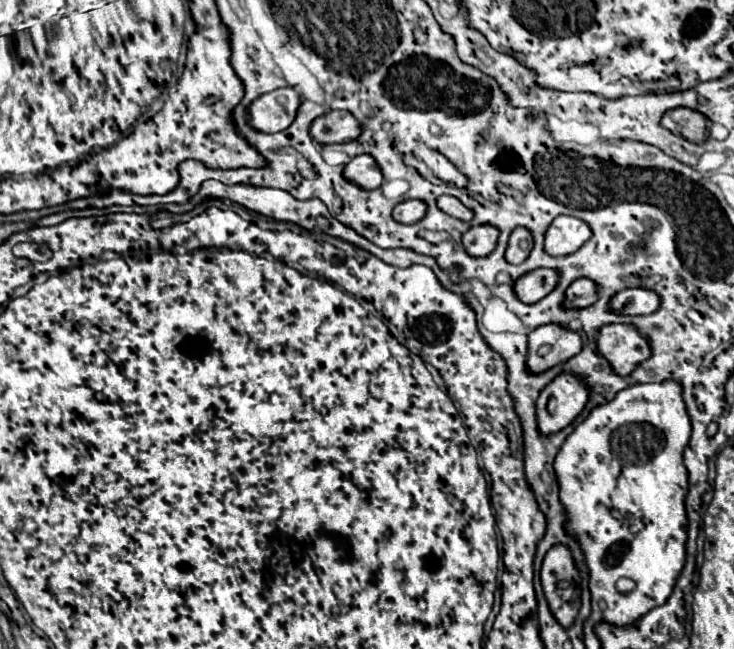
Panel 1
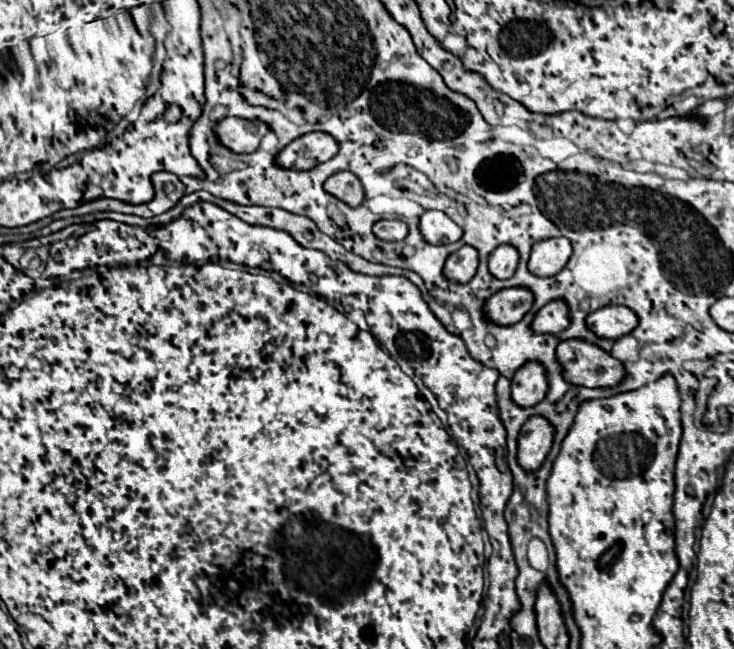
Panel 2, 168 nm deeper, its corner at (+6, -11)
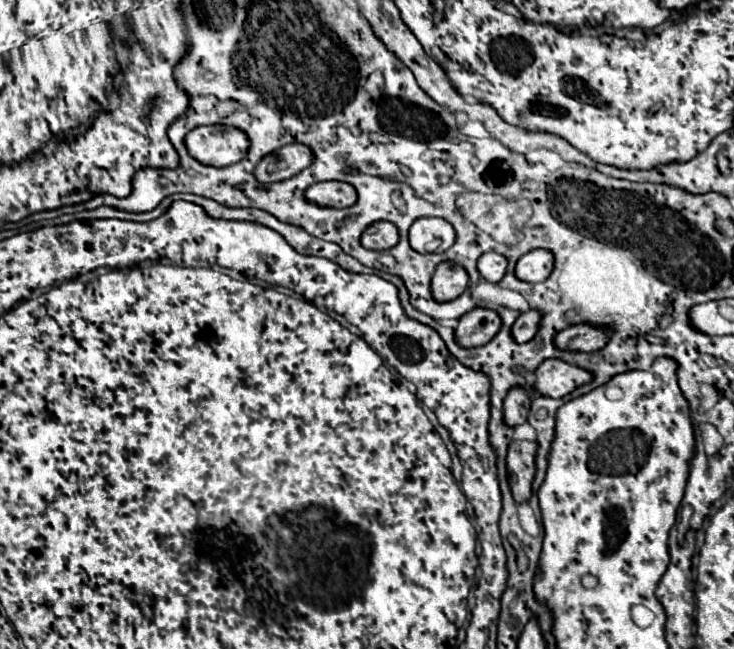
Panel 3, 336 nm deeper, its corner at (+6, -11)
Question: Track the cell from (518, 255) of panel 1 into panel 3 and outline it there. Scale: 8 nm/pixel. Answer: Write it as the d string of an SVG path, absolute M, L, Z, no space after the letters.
M489 251L477 259L477 271L489 283L499 283L501 277L505 275L505 269L507 269L507 259L499 253Z

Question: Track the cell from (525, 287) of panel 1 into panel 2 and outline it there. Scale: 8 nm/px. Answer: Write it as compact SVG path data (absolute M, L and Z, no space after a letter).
M527 287L501 289L485 303L485 315L497 325L513 325L533 307L533 291Z

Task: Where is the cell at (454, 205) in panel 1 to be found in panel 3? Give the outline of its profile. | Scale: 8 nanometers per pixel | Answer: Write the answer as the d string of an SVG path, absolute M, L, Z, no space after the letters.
M421 217L409 227L409 245L417 253L423 253L425 245L433 239L441 239L441 247L437 249L437 253L447 251L455 243L453 225L441 217Z

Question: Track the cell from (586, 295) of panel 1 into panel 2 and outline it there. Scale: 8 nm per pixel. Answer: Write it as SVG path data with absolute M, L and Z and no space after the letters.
M563 299L547 303L531 323L535 333L561 333L569 327L569 305Z

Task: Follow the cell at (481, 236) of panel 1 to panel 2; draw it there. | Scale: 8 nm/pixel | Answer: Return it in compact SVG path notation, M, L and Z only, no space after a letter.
M463 245L459 251L449 255L445 263L445 277L459 283L467 283L477 271L477 263L479 263L477 249Z

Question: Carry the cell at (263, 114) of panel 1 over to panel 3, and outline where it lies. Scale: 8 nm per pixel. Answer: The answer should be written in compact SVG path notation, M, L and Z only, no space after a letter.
M209 125L197 127L185 135L185 147L195 161L211 167L227 167L241 161L247 153L249 139L233 127Z

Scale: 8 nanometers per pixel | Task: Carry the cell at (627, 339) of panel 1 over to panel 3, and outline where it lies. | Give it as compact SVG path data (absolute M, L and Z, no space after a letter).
M547 359L535 371L533 389L543 397L559 399L587 381L591 381L591 373L587 373L585 369L569 365L561 359Z

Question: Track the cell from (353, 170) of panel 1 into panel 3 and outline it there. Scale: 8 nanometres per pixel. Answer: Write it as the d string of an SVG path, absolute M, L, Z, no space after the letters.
M341 181L315 183L305 191L305 197L311 203L317 203L319 207L335 207L335 209L351 207L357 201L355 189L349 183L341 183Z

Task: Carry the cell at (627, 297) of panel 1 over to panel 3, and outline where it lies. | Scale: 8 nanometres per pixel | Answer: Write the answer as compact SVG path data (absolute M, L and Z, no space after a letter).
M573 325L567 327L565 331L559 331L553 339L557 349L563 351L583 351L583 353L593 353L605 347L605 343L609 341L607 331L593 327L593 325Z

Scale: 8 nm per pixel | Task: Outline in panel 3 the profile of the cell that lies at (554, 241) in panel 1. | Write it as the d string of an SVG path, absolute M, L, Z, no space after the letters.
M533 249L525 253L515 267L517 279L527 283L545 281L551 271L553 271L553 255L551 251L545 251L545 249Z

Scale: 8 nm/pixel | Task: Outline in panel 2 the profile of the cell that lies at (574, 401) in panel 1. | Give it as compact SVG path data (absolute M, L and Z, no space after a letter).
M533 415L525 421L519 435L519 465L525 471L537 471L553 445L555 427L543 415Z

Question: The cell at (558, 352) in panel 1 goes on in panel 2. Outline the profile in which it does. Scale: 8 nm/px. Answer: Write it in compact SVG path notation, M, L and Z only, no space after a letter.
M525 363L511 379L511 397L519 407L537 405L549 389L545 367L541 363Z

